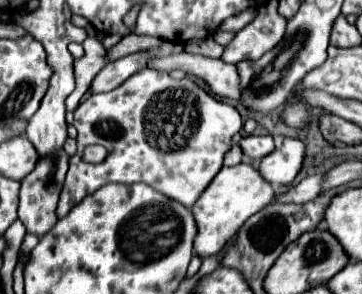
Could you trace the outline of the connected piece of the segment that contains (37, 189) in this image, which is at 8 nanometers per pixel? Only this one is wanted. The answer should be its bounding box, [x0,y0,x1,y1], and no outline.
[18,149,70,237]

